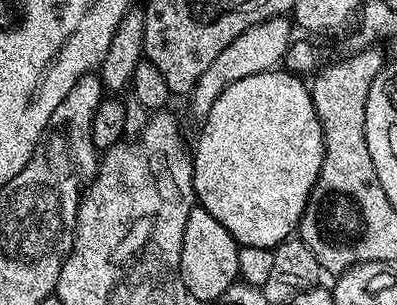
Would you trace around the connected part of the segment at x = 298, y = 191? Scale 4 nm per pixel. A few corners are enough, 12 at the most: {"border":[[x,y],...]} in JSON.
{"border":[[242,78],[199,128],[199,207],[237,245],[297,231],[324,157],[309,85]]}

